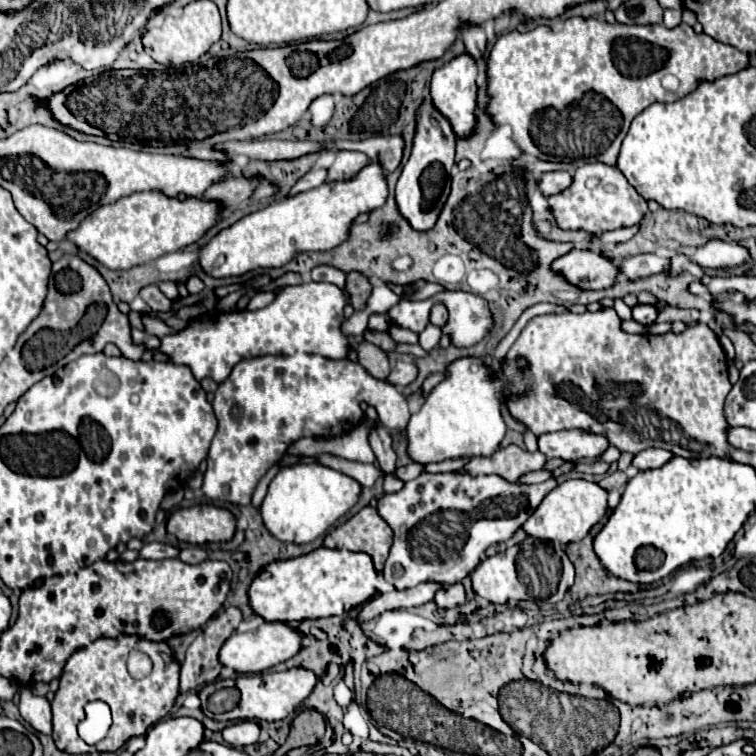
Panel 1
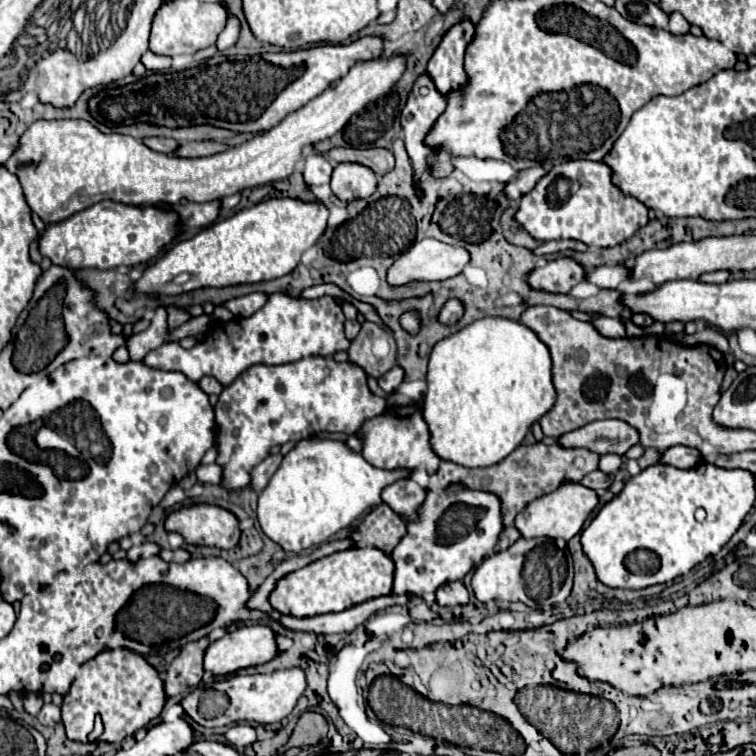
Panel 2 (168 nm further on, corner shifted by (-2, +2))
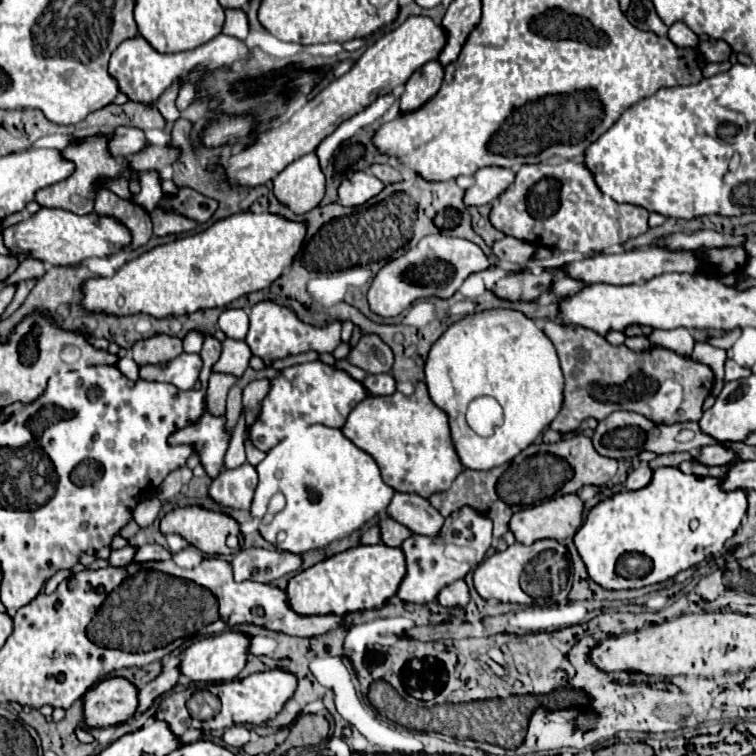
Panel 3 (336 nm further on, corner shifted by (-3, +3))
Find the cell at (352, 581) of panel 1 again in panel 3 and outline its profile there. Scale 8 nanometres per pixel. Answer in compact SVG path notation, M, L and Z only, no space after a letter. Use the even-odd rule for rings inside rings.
M386 544L376 546L356 546L328 560L314 564L308 570L298 572L290 578L286 588L290 606L302 616L310 614L350 614L370 608L382 608L388 598L392 598L406 576L404 552L400 548L390 548Z

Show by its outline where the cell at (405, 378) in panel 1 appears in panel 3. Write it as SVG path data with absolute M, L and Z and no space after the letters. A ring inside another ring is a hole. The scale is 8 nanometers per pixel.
M368 374L362 384L372 396L390 396L396 392L396 382L390 374Z

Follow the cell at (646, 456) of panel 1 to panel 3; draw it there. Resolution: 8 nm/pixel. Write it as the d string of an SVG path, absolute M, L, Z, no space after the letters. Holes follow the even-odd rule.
M724 444L706 446L702 448L702 454L698 456L698 462L706 466L724 466L724 464L730 464L732 460L736 460L736 452Z

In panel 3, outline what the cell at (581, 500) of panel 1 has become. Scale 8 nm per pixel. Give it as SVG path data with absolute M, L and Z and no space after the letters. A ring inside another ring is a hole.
M568 494L516 512L510 520L510 532L520 544L530 546L542 538L564 540L574 536L580 524L582 500L576 494Z

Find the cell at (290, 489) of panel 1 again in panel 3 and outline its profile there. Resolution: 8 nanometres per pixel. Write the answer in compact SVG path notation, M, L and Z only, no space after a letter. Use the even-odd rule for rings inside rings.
M312 424L300 434L280 440L266 452L256 472L258 486L250 514L262 518L272 494L282 492L286 496L284 512L274 516L270 526L260 526L260 534L276 548L296 554L324 548L334 540L350 536L384 510L394 496L394 490L382 482L376 460L340 430L322 424Z

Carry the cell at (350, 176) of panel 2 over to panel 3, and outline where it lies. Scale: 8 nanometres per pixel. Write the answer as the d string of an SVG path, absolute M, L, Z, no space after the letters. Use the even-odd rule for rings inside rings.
M354 172L350 178L344 178L340 188L338 188L338 196L340 196L340 204L342 206L360 206L364 202L368 202L370 198L378 196L378 192L382 192L384 184L368 174L368 172Z

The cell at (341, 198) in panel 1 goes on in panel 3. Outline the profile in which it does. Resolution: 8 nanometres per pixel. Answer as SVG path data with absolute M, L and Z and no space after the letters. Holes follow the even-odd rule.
M240 212L214 222L204 232L156 246L108 278L82 282L80 306L86 312L106 312L108 316L150 314L154 318L220 308L244 294L268 288L290 268L304 244L304 234L304 222L290 222L276 214Z

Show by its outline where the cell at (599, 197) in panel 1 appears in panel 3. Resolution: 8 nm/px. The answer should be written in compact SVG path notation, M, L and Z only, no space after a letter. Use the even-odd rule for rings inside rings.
M566 160L562 164L524 164L514 184L492 202L490 222L506 236L546 246L550 250L614 252L624 242L648 230L648 210L634 204L618 204L604 198L592 174L582 162Z

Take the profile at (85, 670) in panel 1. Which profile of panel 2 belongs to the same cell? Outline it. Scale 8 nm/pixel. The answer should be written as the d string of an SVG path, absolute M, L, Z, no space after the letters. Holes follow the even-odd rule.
M105 649L93 659L85 661L61 705L61 721L71 741L87 743L87 733L93 729L93 719L101 713L105 731L99 737L107 743L121 743L151 719L159 717L165 705L165 683L159 671L131 649Z

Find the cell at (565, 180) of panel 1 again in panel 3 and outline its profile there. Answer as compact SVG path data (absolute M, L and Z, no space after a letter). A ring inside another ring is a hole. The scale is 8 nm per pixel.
M480 168L474 174L474 184L464 192L466 206L480 206L494 202L514 182L514 170L510 168Z

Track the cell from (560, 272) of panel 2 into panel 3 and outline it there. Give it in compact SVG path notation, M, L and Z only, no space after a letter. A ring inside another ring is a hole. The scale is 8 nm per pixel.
M512 272L504 278L500 278L494 286L492 292L510 302L532 302L540 294L548 292L552 286L552 272L542 272L542 274L530 274L530 272Z

